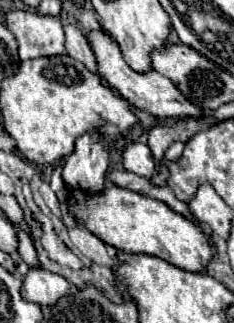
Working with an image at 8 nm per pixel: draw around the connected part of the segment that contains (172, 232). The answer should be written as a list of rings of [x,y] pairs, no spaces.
[[[107,186],[99,194],[85,194],[81,190],[73,190],[69,196],[69,206],[81,226],[85,226],[105,244],[115,246],[123,252],[159,256],[187,272],[205,272],[207,264],[217,254],[211,236],[203,230],[201,224],[181,214],[175,214],[175,210],[171,210],[165,202],[147,198],[143,194],[119,186]]]

